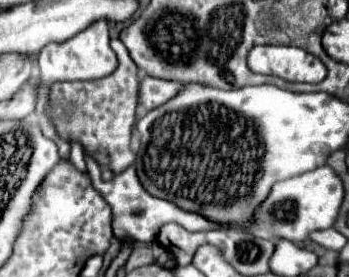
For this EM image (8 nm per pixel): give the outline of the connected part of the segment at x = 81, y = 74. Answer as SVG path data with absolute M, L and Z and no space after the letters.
M96 21L76 37L64 43L54 43L46 45L38 57L40 65L40 99L46 99L48 87L54 81L76 81L76 79L102 79L110 75L118 67L116 53L110 47L110 35L108 35L108 23L106 21Z

